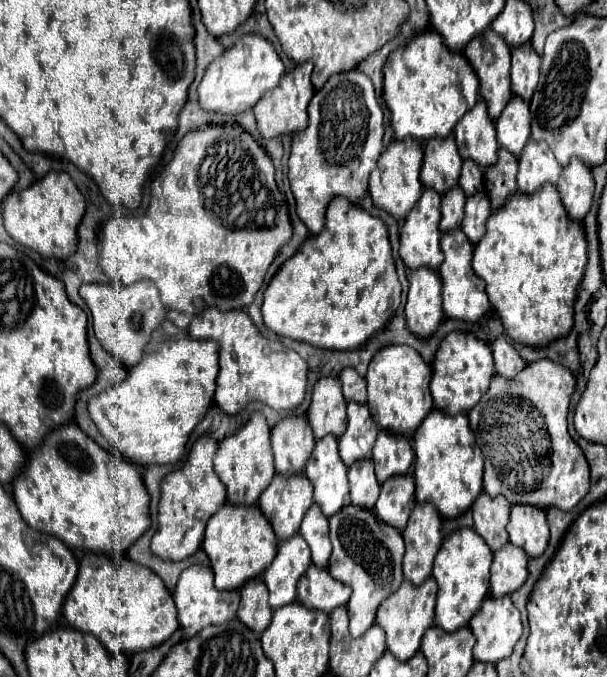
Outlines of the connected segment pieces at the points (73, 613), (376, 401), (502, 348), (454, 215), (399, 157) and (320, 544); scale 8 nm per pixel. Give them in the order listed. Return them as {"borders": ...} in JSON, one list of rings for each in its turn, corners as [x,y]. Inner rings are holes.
{"borders":[[[[100,553],[82,557],[78,579],[64,601],[62,613],[74,629],[98,637],[111,655],[150,649],[150,645],[160,645],[178,629],[174,599],[156,573],[126,557]]],[[[386,345],[370,361],[366,381],[368,381],[368,409],[382,429],[390,429],[402,435],[414,435],[424,417],[432,409],[432,397],[428,391],[432,379],[432,367],[422,361],[418,351],[408,345]]],[[[500,335],[492,345],[492,353],[494,353],[494,363],[496,363],[496,373],[512,379],[518,375],[520,369],[524,369],[526,361],[518,355],[518,351]]],[[[452,187],[450,191],[444,193],[442,197],[442,221],[440,221],[440,231],[452,231],[458,229],[464,217],[464,203],[466,203],[466,195],[462,193],[462,189]]],[[[392,139],[388,147],[382,151],[376,169],[370,175],[370,197],[376,207],[388,211],[396,219],[404,219],[406,213],[416,205],[422,195],[420,183],[420,167],[422,167],[422,147],[414,139]]],[[[316,503],[306,511],[302,527],[300,527],[300,535],[304,537],[304,541],[308,543],[308,547],[312,551],[312,563],[318,565],[318,567],[326,567],[328,565],[328,557],[330,557],[328,519],[318,509]]]]}

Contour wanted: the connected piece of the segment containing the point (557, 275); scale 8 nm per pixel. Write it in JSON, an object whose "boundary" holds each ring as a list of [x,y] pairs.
{"boundary":[[[546,183],[538,193],[526,195],[516,191],[506,199],[506,203],[492,211],[486,221],[486,235],[474,247],[472,269],[486,283],[486,293],[492,307],[498,311],[506,331],[516,343],[544,347],[558,337],[570,333],[574,323],[574,301],[578,285],[584,277],[588,263],[588,241],[584,237],[584,225],[570,219],[566,207],[562,205],[560,193],[554,185]]]}

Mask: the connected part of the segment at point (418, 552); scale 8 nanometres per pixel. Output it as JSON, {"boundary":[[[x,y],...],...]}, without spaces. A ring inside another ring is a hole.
{"boundary":[[[416,503],[414,513],[410,513],[410,521],[402,531],[406,541],[404,577],[414,585],[420,585],[432,573],[432,561],[442,543],[440,525],[440,513],[432,503]]]}

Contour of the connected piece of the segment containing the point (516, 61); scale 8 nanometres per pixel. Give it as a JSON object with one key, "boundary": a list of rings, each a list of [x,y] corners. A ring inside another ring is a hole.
{"boundary":[[[530,43],[512,49],[512,93],[530,101],[540,73],[540,55]]]}

